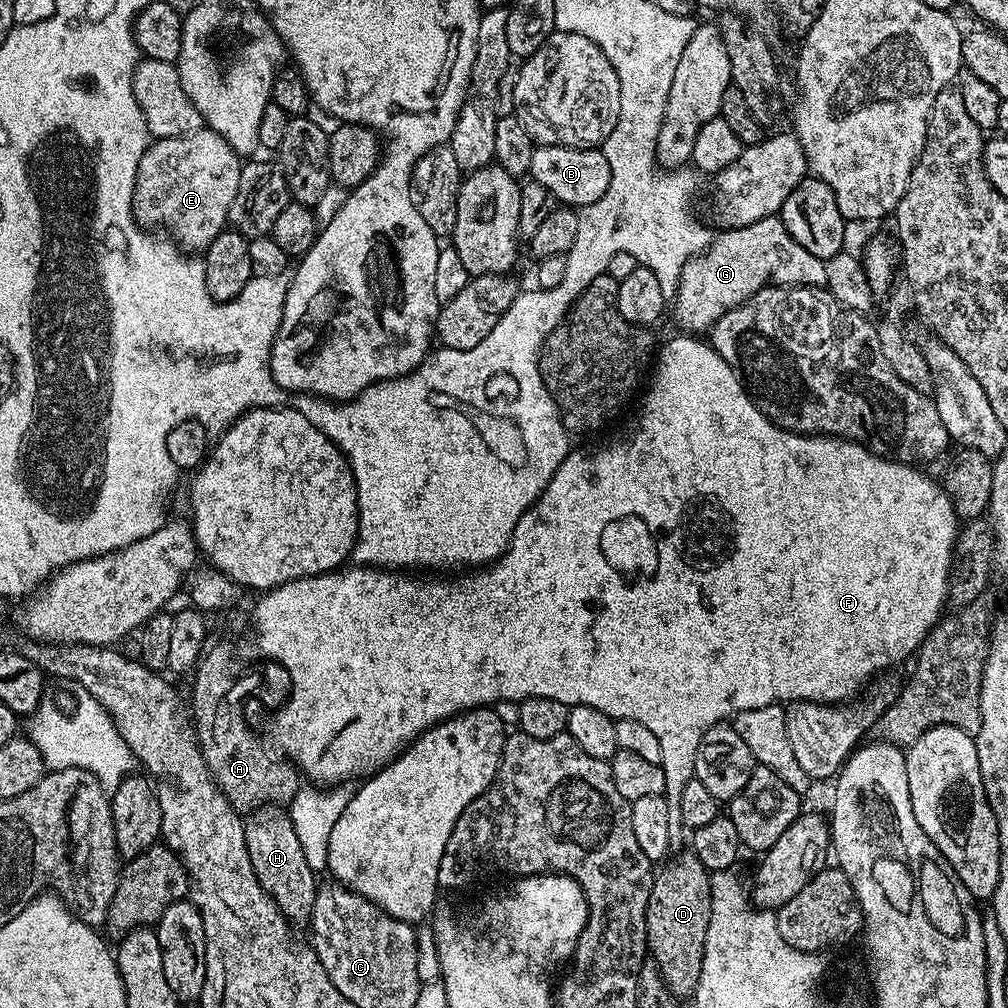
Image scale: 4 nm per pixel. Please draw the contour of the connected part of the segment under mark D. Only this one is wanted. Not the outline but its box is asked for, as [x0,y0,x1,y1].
[646,850,710,998]

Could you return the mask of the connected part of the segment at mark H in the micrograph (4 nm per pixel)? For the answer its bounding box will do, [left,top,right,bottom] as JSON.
[244,806,318,926]

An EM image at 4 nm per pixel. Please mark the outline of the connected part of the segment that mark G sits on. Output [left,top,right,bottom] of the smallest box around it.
[674,215,826,333]

